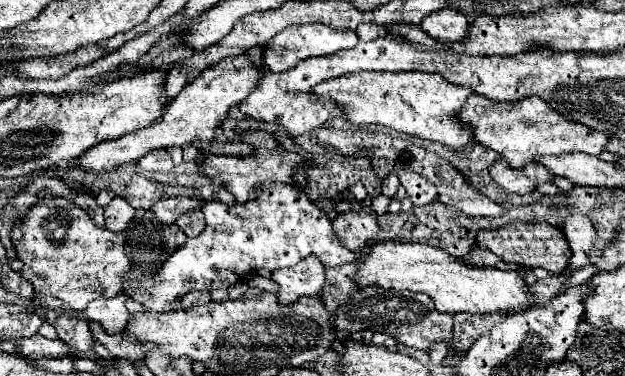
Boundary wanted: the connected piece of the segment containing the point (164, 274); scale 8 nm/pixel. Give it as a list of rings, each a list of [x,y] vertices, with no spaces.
[[[270,186],[264,192],[264,198],[256,198],[244,204],[224,204],[224,202],[206,202],[202,206],[202,212],[206,216],[206,228],[202,234],[198,234],[192,240],[186,240],[186,244],[182,244],[166,262],[164,266],[152,274],[140,274],[136,270],[130,270],[128,274],[124,274],[124,292],[128,296],[132,296],[134,300],[138,300],[140,304],[144,304],[148,310],[154,312],[174,312],[174,300],[178,300],[182,294],[190,292],[190,290],[216,290],[216,288],[230,288],[232,284],[240,282],[248,272],[258,270],[258,268],[268,268],[268,270],[276,270],[276,268],[286,268],[286,266],[294,266],[298,264],[302,258],[314,254],[320,258],[320,262],[324,266],[342,266],[342,264],[350,264],[356,256],[354,252],[350,252],[346,246],[342,246],[342,242],[334,236],[332,230],[332,222],[328,218],[328,214],[318,208],[318,204],[312,204],[298,188],[294,186]]]

